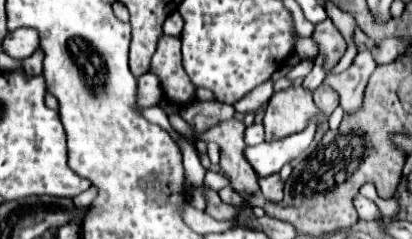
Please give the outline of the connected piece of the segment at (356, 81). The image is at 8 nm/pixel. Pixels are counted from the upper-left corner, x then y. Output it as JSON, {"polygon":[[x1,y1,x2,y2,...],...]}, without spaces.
{"polygon":[[358,52,356,60,346,72,338,76,329,74,323,84,331,86,340,94,340,106,346,112,354,112,362,104,362,94,374,68,376,68,376,62,372,58,372,52]]}

